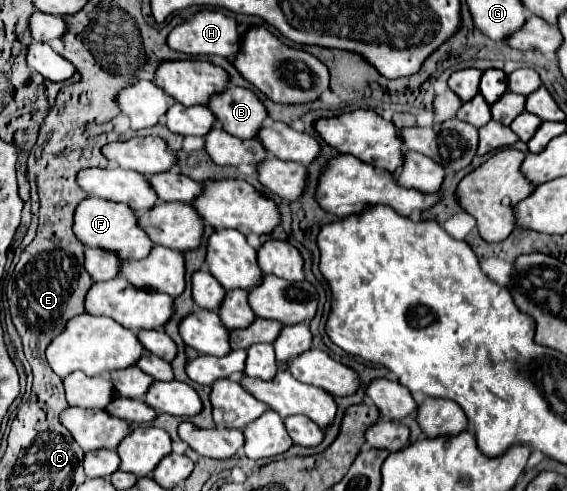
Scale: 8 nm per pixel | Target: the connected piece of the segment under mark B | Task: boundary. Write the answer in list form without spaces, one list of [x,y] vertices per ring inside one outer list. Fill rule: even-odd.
[[[228,87],[220,97],[212,97],[210,109],[220,117],[224,131],[240,139],[258,139],[258,131],[268,119],[264,103],[244,87]]]

